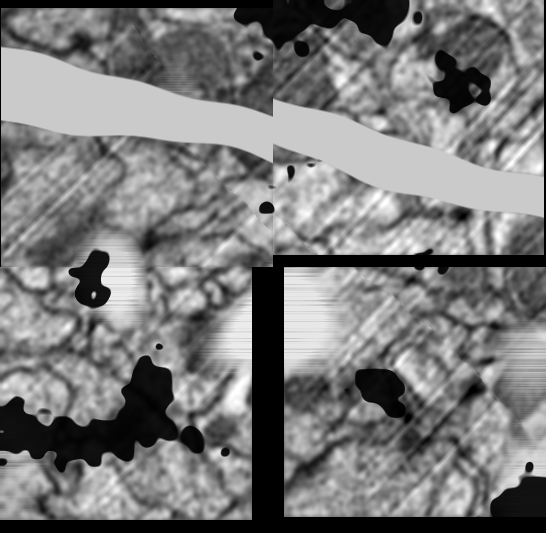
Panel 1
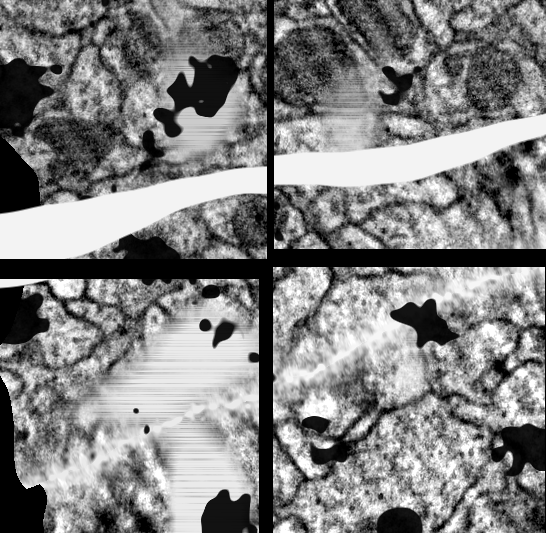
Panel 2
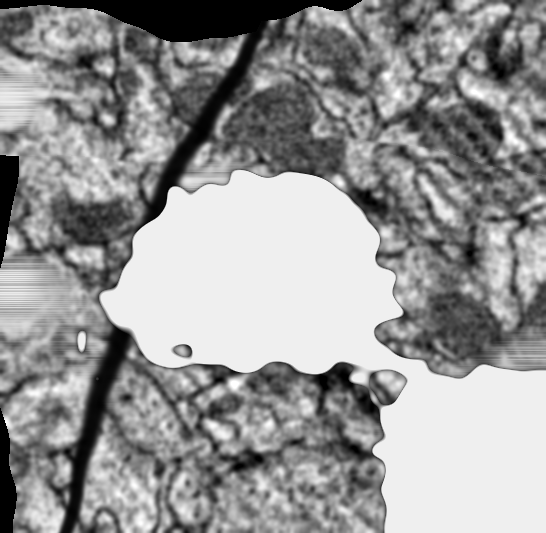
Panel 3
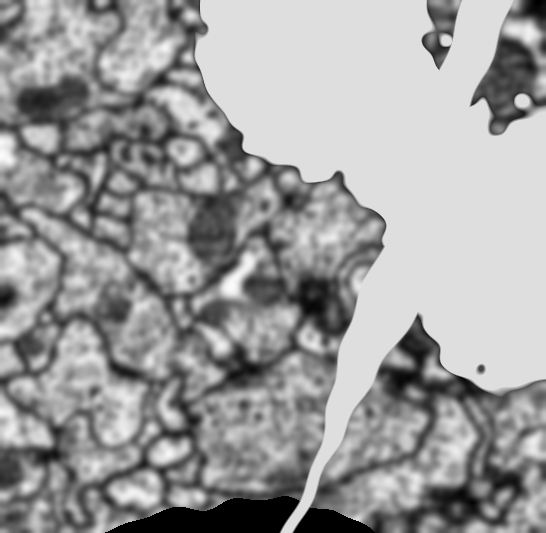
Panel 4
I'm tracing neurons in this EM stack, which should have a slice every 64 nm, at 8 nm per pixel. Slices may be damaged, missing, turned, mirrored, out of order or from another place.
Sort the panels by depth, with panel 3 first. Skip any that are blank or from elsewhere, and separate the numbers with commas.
3, 4, 1, 2

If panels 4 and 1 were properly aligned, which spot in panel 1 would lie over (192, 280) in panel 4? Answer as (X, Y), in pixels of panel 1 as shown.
(191, 400)

